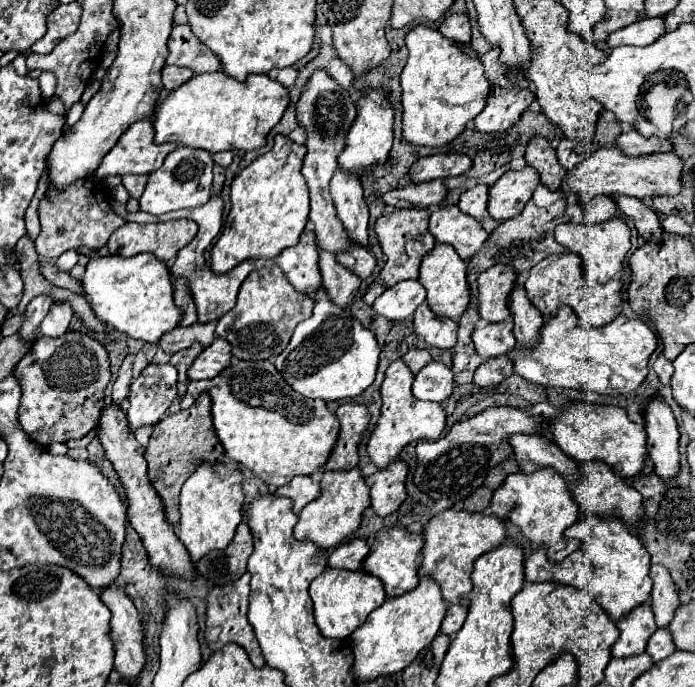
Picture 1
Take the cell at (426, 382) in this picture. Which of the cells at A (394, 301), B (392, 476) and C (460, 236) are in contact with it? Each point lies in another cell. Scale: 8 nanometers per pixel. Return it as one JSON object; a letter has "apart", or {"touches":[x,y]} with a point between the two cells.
{"A":"apart","B":"apart","C":"apart"}

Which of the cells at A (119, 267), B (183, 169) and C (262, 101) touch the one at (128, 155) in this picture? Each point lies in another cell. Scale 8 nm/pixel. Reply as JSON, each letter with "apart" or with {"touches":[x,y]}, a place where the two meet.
{"A":"apart","B":{"touches":[164,160]},"C":{"touches":[158,142]}}

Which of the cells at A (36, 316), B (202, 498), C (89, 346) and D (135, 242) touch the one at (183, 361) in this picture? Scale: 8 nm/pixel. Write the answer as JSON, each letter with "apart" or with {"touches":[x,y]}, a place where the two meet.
{"A":"apart","B":"apart","C":"apart","D":"apart"}

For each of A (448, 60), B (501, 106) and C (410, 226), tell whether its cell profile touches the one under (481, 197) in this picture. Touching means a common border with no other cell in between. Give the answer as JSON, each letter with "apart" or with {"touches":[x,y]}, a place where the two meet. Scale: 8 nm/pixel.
{"A":"apart","B":"apart","C":"apart"}

